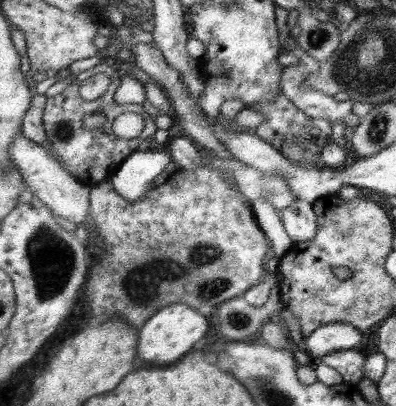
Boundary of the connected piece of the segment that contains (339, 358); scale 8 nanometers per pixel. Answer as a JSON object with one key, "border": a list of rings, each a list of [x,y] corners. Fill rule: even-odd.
{"border":[[[348,348],[323,355],[319,361],[336,369],[342,375],[343,382],[351,384],[354,387],[365,377],[364,360],[365,353]]]}

